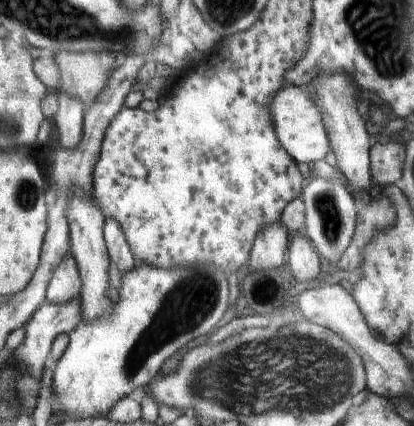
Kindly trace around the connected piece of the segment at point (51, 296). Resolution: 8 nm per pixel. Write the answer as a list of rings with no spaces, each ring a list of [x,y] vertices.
[[[68,253],[49,279],[45,301],[57,305],[70,303],[79,296],[81,288],[81,273],[77,260]]]

